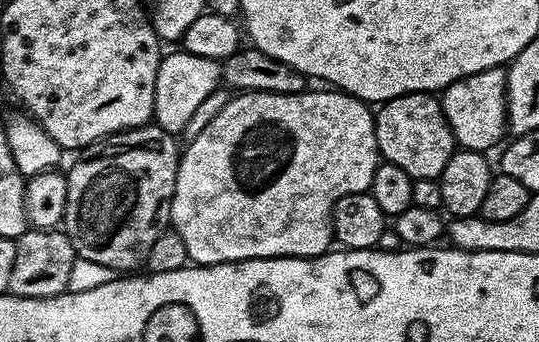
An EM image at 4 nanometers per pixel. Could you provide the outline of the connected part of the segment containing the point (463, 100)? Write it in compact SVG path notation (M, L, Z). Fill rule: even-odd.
M504 67L483 70L479 74L471 74L459 82L447 86L440 93L441 109L447 118L449 128L453 131L454 141L462 149L488 153L489 148L495 147L494 149L496 149L502 143L501 135L506 135L507 132L506 73Z

